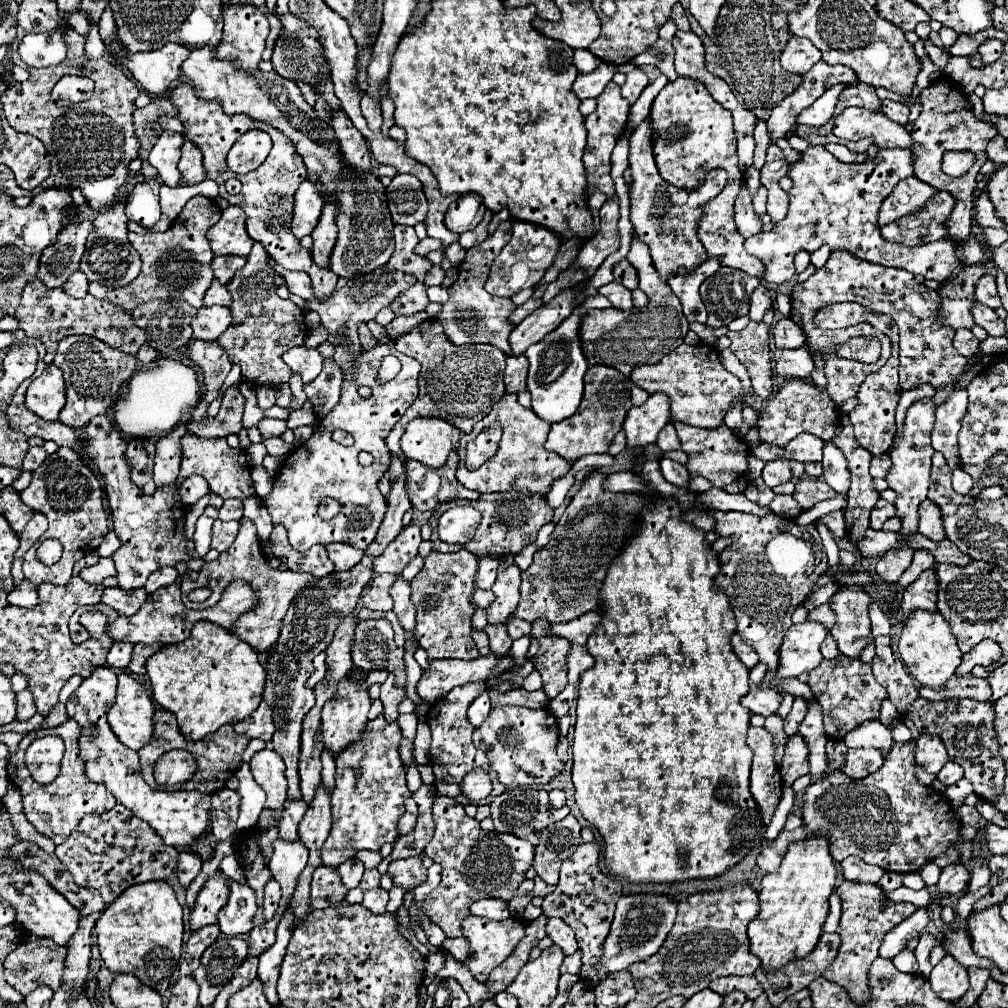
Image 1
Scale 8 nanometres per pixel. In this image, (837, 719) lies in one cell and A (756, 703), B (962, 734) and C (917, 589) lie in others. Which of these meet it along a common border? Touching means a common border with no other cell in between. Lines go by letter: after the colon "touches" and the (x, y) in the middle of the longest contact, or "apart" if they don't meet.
A: apart
B: touches (877, 681)
C: apart

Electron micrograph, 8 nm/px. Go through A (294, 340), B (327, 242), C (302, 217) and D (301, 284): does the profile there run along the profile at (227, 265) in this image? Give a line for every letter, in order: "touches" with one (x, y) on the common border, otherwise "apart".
A: touches (237, 271)
B: apart
C: apart
D: apart

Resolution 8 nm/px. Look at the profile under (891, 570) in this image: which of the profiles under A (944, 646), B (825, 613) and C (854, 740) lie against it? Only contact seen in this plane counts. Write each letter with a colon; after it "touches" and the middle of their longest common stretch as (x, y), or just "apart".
A: apart
B: apart
C: apart

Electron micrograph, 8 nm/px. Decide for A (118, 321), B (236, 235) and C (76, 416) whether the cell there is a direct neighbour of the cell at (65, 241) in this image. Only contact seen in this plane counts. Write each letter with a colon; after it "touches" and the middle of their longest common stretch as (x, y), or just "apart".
A: touches (46, 284)
B: apart
C: apart

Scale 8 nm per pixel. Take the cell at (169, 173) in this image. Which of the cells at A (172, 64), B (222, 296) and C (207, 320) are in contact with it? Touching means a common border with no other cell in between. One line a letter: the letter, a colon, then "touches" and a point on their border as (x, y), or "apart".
A: apart
B: apart
C: apart

